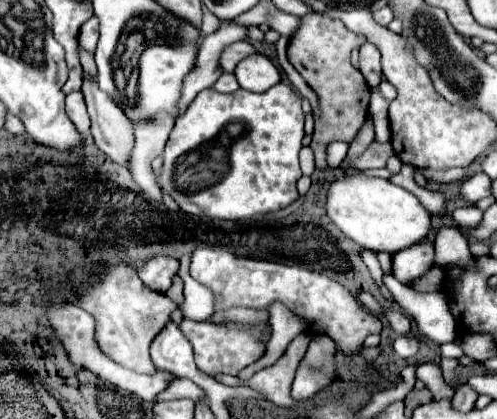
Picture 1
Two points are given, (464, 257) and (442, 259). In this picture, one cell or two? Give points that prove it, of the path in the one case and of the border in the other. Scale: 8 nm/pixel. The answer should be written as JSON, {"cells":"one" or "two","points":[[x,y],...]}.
{"cells":"one","points":[[453,254]]}

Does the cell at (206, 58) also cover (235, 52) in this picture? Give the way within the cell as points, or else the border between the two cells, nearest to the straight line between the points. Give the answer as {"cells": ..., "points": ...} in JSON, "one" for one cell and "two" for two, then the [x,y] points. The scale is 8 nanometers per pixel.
{"cells":"two","points":[[224,72],[219,63],[224,46],[247,39]]}

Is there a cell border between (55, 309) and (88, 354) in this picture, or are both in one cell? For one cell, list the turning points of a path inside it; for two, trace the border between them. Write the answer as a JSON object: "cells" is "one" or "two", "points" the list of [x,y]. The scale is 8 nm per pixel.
{"cells":"one","points":[[72,334]]}

